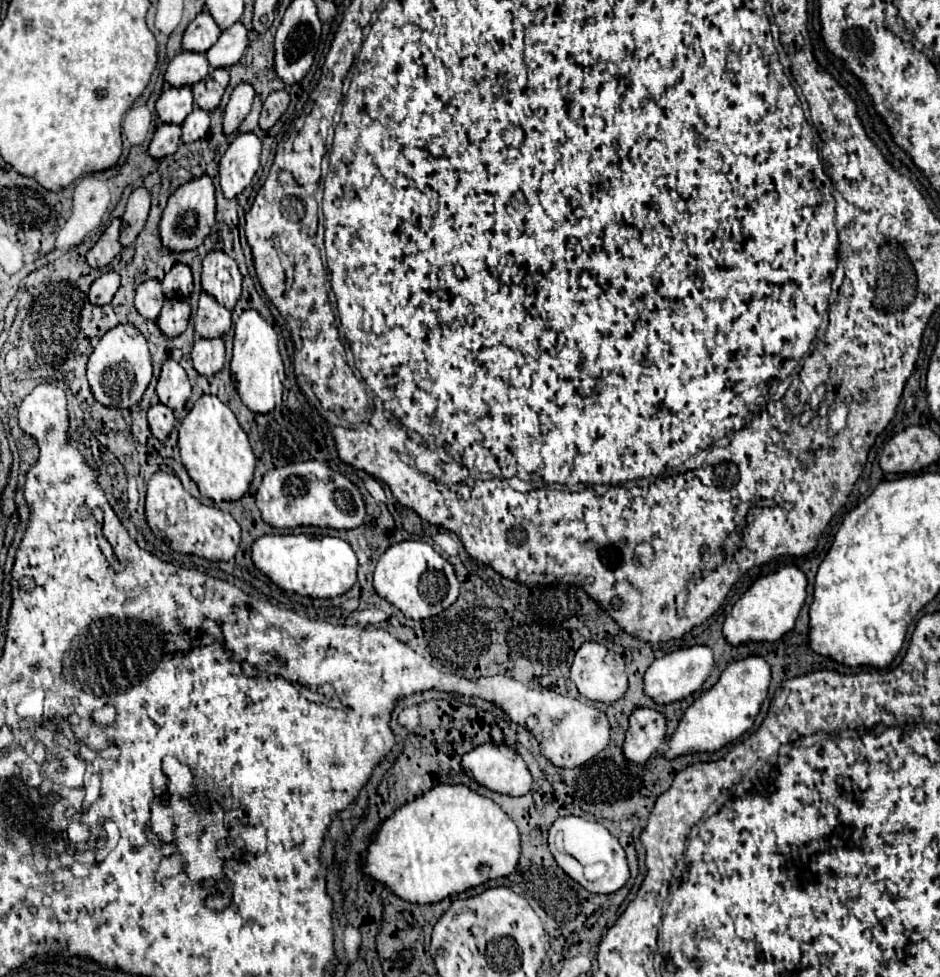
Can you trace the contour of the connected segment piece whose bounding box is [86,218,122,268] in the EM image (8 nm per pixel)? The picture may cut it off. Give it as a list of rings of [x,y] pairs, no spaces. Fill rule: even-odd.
[[[114,218],[110,222],[110,226],[104,230],[104,234],[100,236],[100,240],[86,254],[86,262],[88,262],[90,268],[102,268],[102,266],[110,264],[114,256],[120,254],[120,250],[122,250],[120,242],[118,242],[120,226],[122,226],[122,220],[120,218]]]

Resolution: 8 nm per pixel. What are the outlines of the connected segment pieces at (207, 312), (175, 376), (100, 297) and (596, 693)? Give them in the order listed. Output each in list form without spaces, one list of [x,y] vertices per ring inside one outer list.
[[[202,292],[198,302],[198,312],[194,318],[196,334],[200,338],[220,338],[230,330],[230,326],[232,326],[230,310],[226,310],[212,296]]]
[[[166,360],[162,364],[162,372],[156,384],[156,394],[164,406],[178,410],[178,412],[184,408],[186,400],[192,394],[192,386],[186,376],[186,370],[178,362]]]
[[[116,272],[102,274],[98,280],[92,282],[92,286],[88,290],[90,304],[94,304],[94,306],[108,304],[114,298],[118,286],[120,286],[120,276],[116,276]]]
[[[586,642],[580,646],[580,650],[574,656],[572,668],[570,668],[570,678],[576,684],[578,692],[592,702],[604,702],[604,704],[614,704],[620,700],[626,690],[628,690],[628,678],[624,672],[624,660],[620,654],[610,652],[606,646],[596,644],[596,642]]]

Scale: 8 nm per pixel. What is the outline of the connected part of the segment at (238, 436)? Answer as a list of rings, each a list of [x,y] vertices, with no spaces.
[[[202,396],[184,418],[178,432],[182,464],[186,466],[200,494],[214,502],[234,502],[248,492],[256,458],[246,432],[240,428],[236,416],[226,404],[222,404],[216,396]]]

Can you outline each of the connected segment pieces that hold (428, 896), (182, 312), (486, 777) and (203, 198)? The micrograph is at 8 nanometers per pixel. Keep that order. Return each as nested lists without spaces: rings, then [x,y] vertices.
[[[438,784],[386,818],[366,848],[360,870],[406,902],[432,904],[486,880],[508,876],[520,858],[520,832],[492,800],[468,786]]]
[[[166,300],[156,324],[164,336],[174,338],[186,330],[188,318],[190,318],[190,306],[184,300]]]
[[[482,744],[462,756],[464,772],[476,780],[480,786],[486,786],[492,792],[508,796],[524,796],[532,786],[532,776],[526,768],[526,762],[506,744]]]
[[[202,176],[182,184],[168,198],[168,204],[158,224],[158,236],[162,240],[162,246],[168,252],[186,252],[198,248],[214,224],[214,214],[216,214],[216,200],[214,200],[214,184],[210,176]]]

